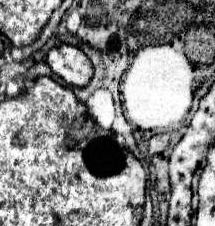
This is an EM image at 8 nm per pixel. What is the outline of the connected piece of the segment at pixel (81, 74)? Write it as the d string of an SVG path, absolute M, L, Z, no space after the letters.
M59 45L49 51L47 65L55 75L59 75L67 85L87 87L93 77L93 65L89 57L73 45Z

